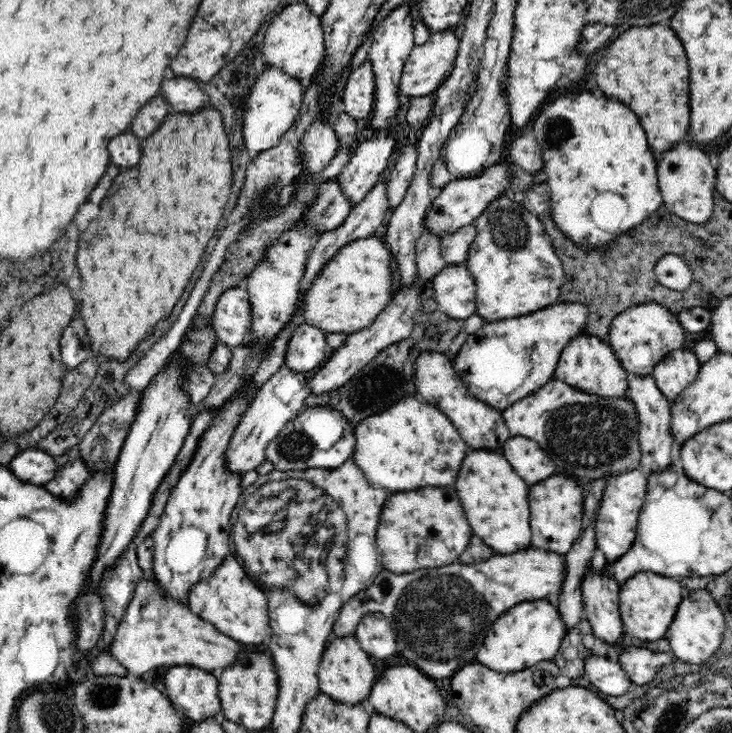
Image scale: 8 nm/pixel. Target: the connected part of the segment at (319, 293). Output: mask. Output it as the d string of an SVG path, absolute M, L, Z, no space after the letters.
M377 237L354 240L333 256L324 266L313 286L302 300L303 322L322 328L326 333L354 333L370 326L396 294L398 279L393 255Z

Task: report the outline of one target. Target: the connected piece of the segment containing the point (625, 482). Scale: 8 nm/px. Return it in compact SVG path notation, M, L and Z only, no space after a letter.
M638 469L610 477L595 520L595 539L608 562L628 552L637 536L637 520L646 496L647 479Z

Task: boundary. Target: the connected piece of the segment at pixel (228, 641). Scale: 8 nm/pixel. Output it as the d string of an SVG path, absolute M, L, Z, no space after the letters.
M149 575L137 582L132 598L108 649L119 664L135 676L150 677L160 666L184 665L216 674L232 666L244 650L236 640L220 634L216 626L202 622L188 605L165 598L159 584Z

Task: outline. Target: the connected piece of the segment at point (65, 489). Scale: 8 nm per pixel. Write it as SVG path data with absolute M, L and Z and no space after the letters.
M77 448L70 450L64 459L62 468L58 468L56 476L43 486L55 497L70 500L88 482L91 472L78 454Z

